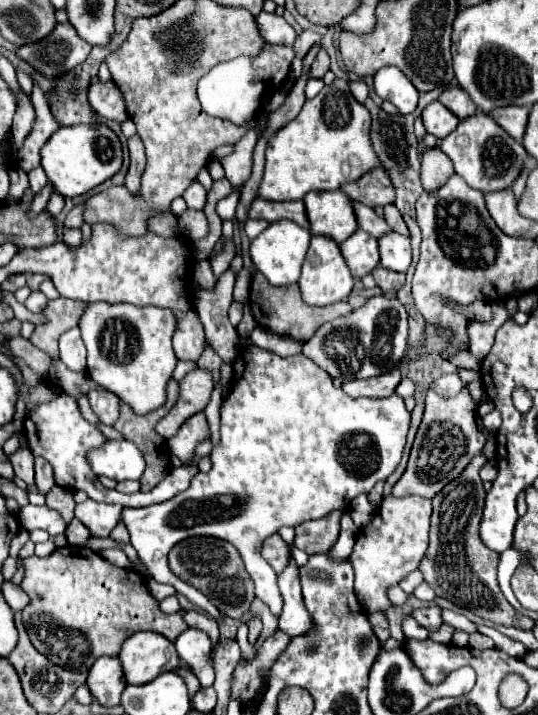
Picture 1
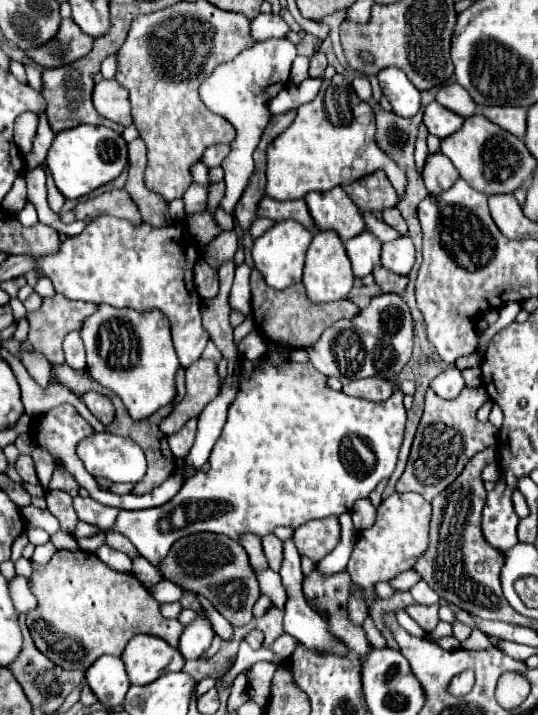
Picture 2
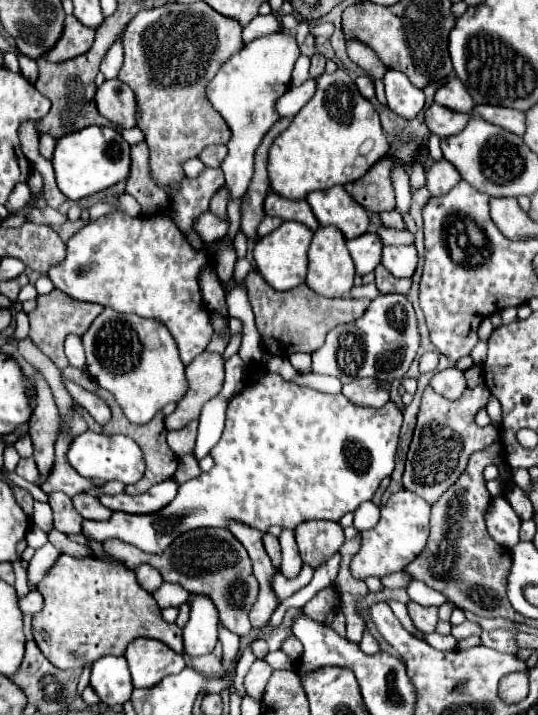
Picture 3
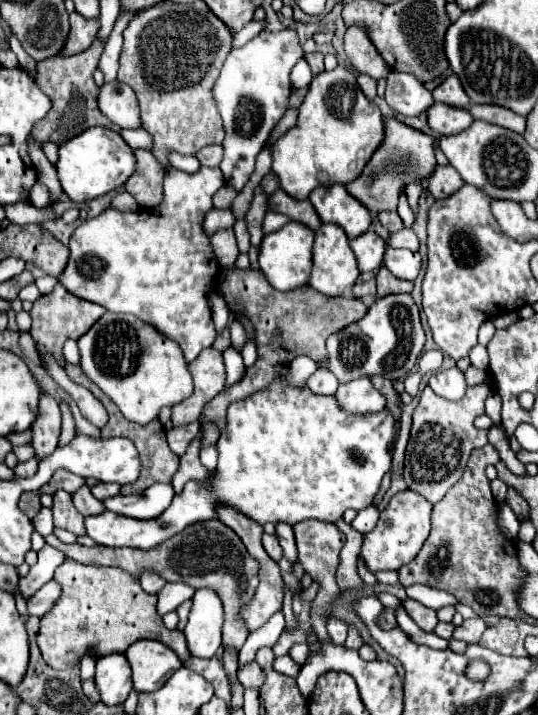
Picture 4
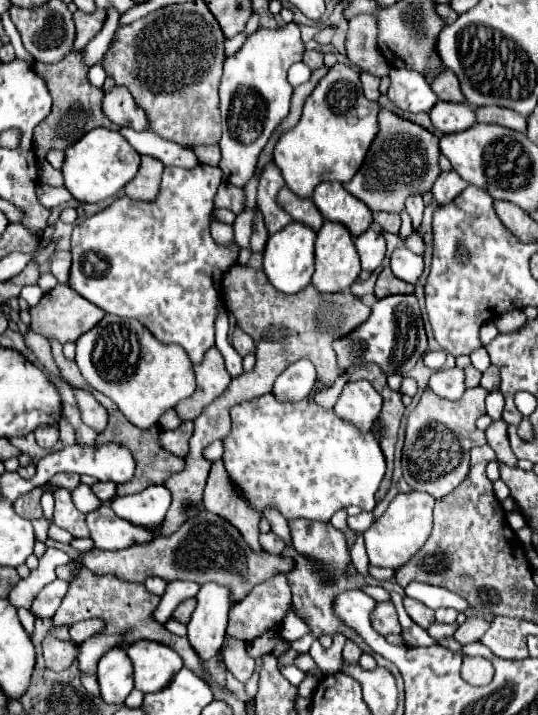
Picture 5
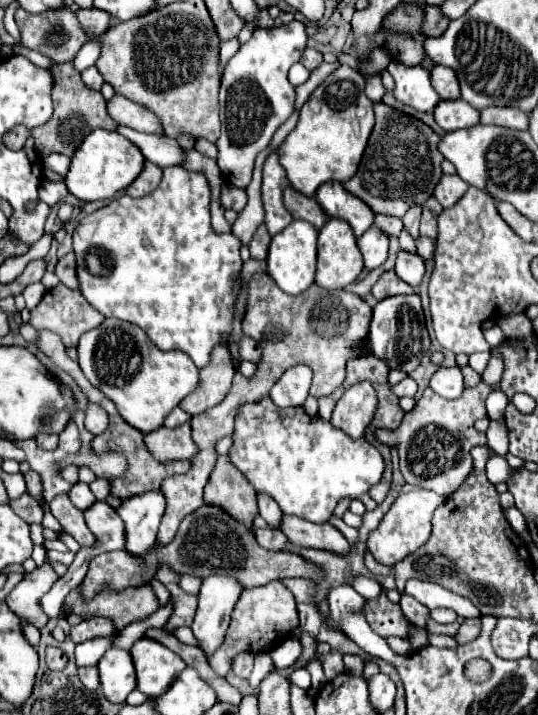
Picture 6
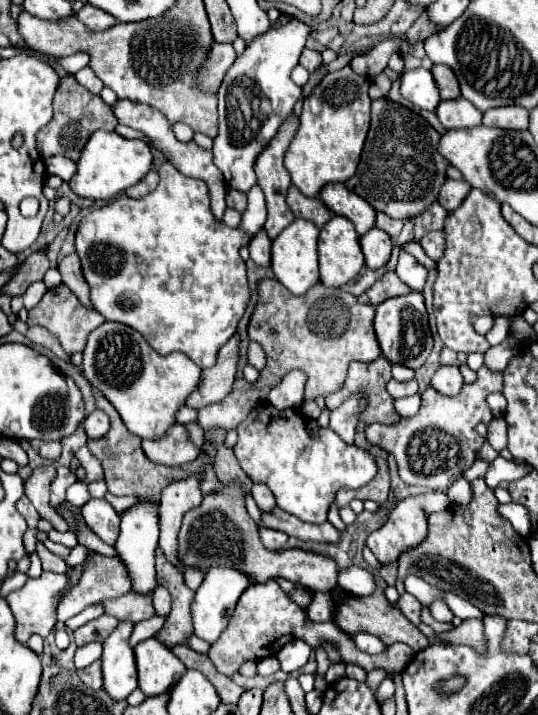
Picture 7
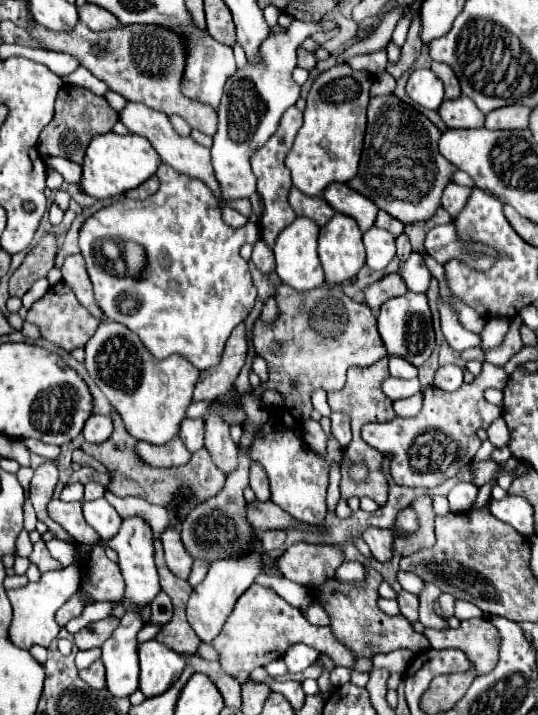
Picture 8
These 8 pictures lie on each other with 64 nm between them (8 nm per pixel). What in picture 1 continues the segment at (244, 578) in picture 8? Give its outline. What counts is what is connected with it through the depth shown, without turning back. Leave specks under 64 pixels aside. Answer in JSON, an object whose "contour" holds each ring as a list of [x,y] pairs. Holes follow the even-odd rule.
{"contour":[[[188,628],[176,638],[174,646],[180,662],[192,668],[192,672],[198,676],[200,685],[203,688],[212,686],[215,673],[212,668],[212,642],[208,634],[196,628]]]}

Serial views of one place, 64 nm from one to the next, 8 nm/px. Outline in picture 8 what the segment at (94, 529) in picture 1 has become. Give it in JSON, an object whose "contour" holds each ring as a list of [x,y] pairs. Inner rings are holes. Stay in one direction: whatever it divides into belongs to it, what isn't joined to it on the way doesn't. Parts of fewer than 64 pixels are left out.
{"contour":[[[68,484],[62,494],[60,494],[62,502],[82,502],[84,500],[84,486],[82,484]]]}

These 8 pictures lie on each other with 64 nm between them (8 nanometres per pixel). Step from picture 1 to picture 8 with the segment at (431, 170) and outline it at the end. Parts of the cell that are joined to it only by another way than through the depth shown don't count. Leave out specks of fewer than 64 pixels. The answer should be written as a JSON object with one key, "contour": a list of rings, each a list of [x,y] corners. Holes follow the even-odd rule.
{"contour":[[[450,182],[446,188],[444,188],[444,194],[442,194],[442,208],[448,210],[448,214],[452,218],[456,218],[460,214],[460,210],[466,206],[466,200],[470,196],[470,188],[468,186],[460,186],[460,184],[454,184]]]}

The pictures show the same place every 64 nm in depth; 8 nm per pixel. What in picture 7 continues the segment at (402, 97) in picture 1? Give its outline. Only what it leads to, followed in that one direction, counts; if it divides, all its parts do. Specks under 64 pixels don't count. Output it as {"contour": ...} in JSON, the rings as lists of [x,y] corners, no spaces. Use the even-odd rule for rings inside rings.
{"contour":[[[394,52],[391,56],[388,68],[400,76],[400,94],[408,102],[430,112],[436,110],[440,102],[440,94],[438,94],[438,88],[430,70],[424,70],[424,68],[406,70],[403,57],[399,52]]]}

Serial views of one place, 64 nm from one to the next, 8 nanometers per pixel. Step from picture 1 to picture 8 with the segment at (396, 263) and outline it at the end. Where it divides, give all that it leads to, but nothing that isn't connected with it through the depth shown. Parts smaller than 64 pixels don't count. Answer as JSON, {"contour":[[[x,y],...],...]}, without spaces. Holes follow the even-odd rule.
{"contour":[[[412,252],[408,256],[408,260],[400,266],[400,276],[406,282],[408,290],[412,290],[412,292],[426,292],[430,278],[432,278],[422,256],[418,256],[416,252]]]}

